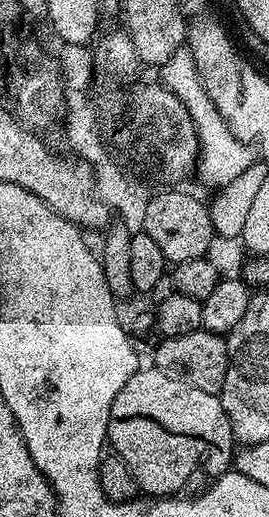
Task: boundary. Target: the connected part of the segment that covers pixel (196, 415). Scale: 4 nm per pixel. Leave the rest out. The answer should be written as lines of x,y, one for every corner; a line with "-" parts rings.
150,365
150,368
140,369
135,375
130,375
128,381
124,381
124,389
120,389
120,393
116,393
116,401
112,401
108,418
104,428
104,435
108,440
109,446
112,448
113,454
119,455
124,461
124,465
128,465
128,469
132,469
132,477
136,477
136,485
139,492
146,497
174,497
179,494
178,491
201,467
207,467
211,471
211,476
217,477
226,474
231,470
232,460
236,450
236,440
234,430
230,424
228,413
224,413
224,405
218,395
212,393
204,393
204,389
196,389
196,385
186,383
182,379
177,379
174,375
170,375
167,371
159,369
157,366

